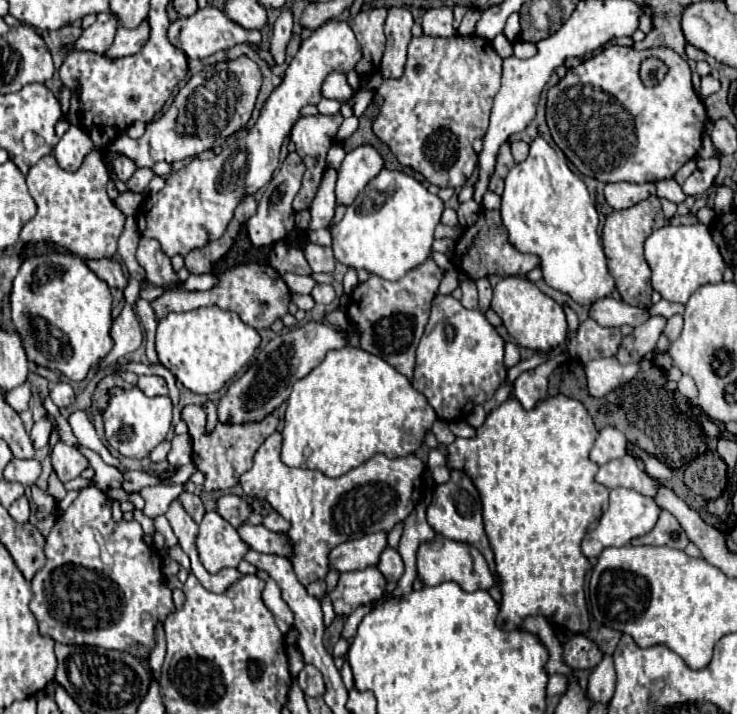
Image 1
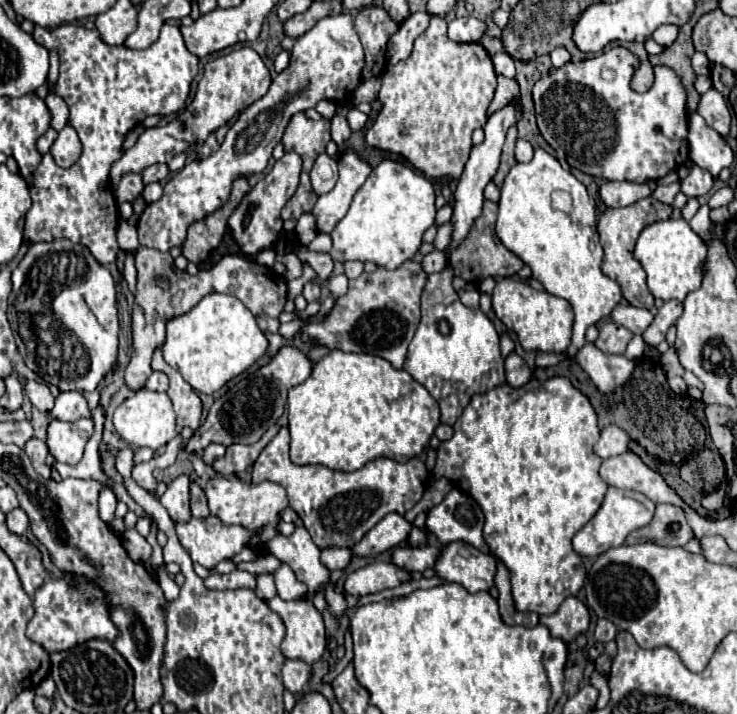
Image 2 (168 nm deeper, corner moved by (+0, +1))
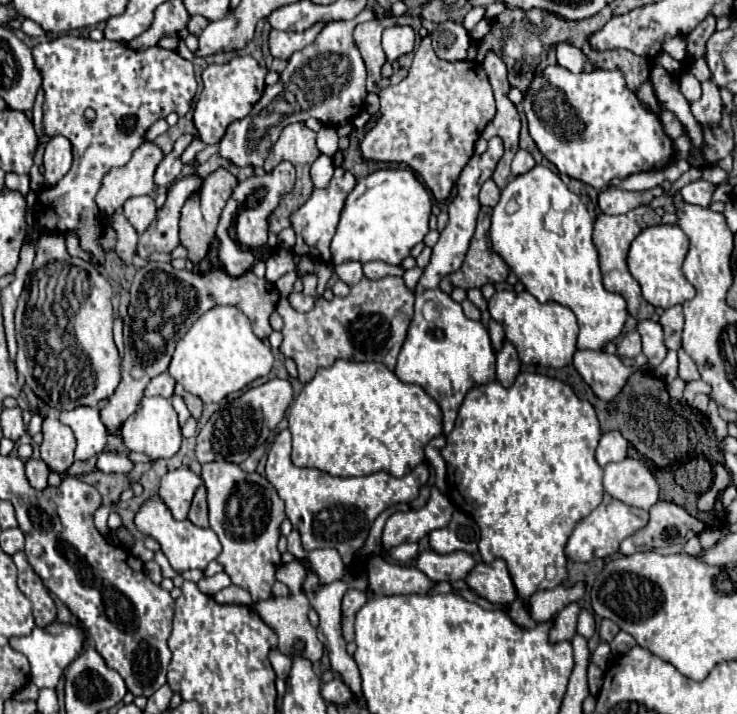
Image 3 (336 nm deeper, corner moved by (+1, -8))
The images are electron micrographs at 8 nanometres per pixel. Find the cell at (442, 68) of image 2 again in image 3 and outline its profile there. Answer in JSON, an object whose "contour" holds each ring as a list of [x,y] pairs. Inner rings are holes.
{"contour":[[[432,34],[424,36],[414,52],[408,76],[380,90],[380,118],[364,136],[360,150],[366,160],[404,162],[422,176],[436,200],[450,196],[460,170],[474,154],[474,142],[494,118],[494,96],[480,62],[448,62],[436,56]]]}

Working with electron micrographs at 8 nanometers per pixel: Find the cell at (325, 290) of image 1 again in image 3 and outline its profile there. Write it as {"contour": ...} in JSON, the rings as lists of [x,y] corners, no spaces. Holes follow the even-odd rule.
{"contour":[[[290,294],[288,300],[290,300],[292,308],[298,310],[298,312],[308,312],[308,310],[312,310],[312,308],[314,308],[314,302],[316,302],[316,298],[306,296],[306,294]]]}

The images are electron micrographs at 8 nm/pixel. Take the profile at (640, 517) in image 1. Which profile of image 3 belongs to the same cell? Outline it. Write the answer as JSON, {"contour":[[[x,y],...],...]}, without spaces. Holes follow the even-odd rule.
{"contour":[[[604,494],[602,504],[590,512],[584,520],[580,520],[572,532],[572,536],[568,538],[566,544],[566,556],[574,562],[592,562],[592,560],[602,560],[606,556],[612,556],[618,552],[618,546],[624,538],[636,534],[638,530],[642,530],[648,524],[648,512],[642,508],[634,508],[628,506],[616,498],[612,498],[610,494]]]}

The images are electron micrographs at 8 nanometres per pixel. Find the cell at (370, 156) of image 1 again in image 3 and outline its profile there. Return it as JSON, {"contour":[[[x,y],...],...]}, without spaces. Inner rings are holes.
{"contour":[[[336,168],[332,182],[324,190],[314,190],[312,198],[304,206],[300,206],[300,210],[296,210],[296,214],[292,214],[292,228],[296,232],[296,248],[294,250],[298,254],[308,254],[320,262],[330,262],[330,242],[338,228],[346,198],[354,186],[356,186],[354,174],[344,168]]]}

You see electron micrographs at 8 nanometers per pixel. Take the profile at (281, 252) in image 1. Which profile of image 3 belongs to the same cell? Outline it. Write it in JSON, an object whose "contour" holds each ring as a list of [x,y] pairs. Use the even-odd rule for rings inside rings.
{"contour":[[[292,270],[292,272],[288,272],[288,274],[284,274],[278,282],[276,282],[276,288],[280,290],[280,294],[286,298],[286,296],[290,296],[290,292],[292,292],[292,284],[298,280],[298,274]]]}

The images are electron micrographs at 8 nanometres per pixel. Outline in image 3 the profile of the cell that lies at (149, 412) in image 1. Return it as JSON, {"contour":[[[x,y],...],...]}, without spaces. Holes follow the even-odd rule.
{"contour":[[[142,398],[142,408],[138,412],[134,412],[120,430],[122,442],[128,450],[132,452],[142,452],[152,460],[158,458],[172,458],[178,450],[180,450],[180,442],[182,442],[182,434],[180,434],[180,426],[178,426],[178,416],[172,408],[172,402],[168,398]]]}

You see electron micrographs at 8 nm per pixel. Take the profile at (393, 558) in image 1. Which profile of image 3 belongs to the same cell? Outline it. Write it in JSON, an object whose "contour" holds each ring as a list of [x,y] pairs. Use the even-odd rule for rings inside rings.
{"contour":[[[434,550],[422,552],[416,558],[416,568],[426,574],[430,580],[462,580],[476,560],[466,552],[452,552],[452,554],[438,554]]]}

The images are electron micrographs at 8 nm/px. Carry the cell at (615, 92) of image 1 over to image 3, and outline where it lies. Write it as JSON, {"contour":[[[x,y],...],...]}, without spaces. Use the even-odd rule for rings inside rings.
{"contour":[[[558,64],[548,66],[528,86],[524,112],[532,140],[558,172],[598,190],[608,188],[614,178],[664,170],[676,160],[662,120],[628,90],[620,70],[600,68],[574,74]]]}

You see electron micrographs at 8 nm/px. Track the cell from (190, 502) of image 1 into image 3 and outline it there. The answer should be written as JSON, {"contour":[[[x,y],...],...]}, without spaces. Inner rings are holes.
{"contour":[[[198,486],[196,494],[194,494],[188,520],[196,526],[208,528],[208,506],[206,506],[206,488],[204,486]]]}

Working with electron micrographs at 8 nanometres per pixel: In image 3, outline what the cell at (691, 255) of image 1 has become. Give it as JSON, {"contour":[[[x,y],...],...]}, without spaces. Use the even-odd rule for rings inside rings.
{"contour":[[[658,224],[658,226],[646,228],[632,242],[628,252],[628,268],[632,276],[638,280],[644,300],[648,300],[652,306],[670,308],[686,302],[688,298],[694,298],[696,290],[684,278],[684,272],[682,272],[688,246],[690,246],[688,236],[678,226],[670,226],[670,224]]]}

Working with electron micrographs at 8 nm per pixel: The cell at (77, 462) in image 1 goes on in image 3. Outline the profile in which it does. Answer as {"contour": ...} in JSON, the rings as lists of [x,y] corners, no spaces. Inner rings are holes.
{"contour":[[[44,418],[42,434],[44,434],[44,442],[40,446],[42,460],[50,466],[50,470],[64,474],[74,462],[76,440],[72,430],[68,430],[68,426],[60,424],[60,420],[56,418]]]}

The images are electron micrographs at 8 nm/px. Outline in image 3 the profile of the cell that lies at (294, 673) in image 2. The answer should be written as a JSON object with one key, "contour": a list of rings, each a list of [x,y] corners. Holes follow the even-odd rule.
{"contour":[[[272,650],[272,654],[270,654],[270,664],[272,664],[272,668],[276,670],[276,676],[278,676],[278,678],[282,678],[282,680],[288,678],[290,668],[292,668],[292,660],[290,660],[288,656],[280,654],[280,650]]]}

